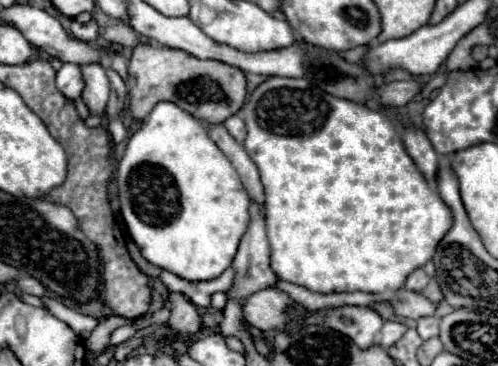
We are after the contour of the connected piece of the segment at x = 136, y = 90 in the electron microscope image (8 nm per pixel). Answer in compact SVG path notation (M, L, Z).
M138 44L132 52L128 74L130 112L134 120L144 120L158 102L168 100L200 120L222 124L228 116L236 114L246 100L246 76L240 68L218 60L200 60L188 52L164 46Z

